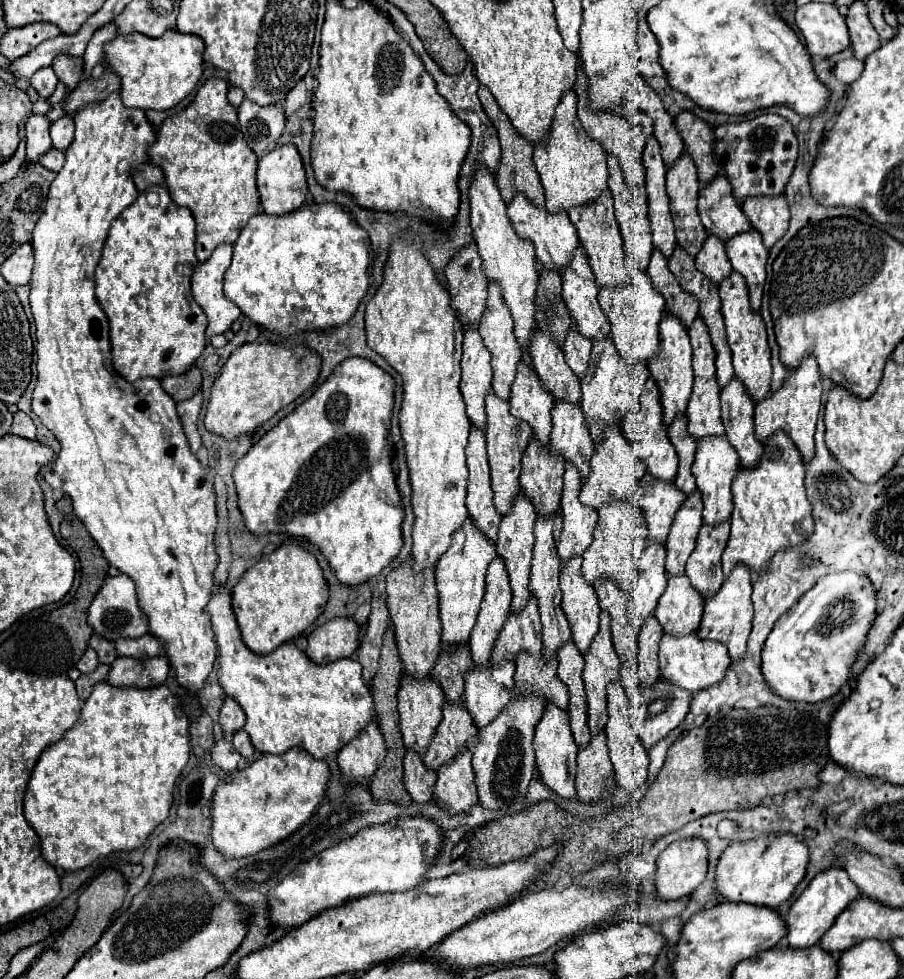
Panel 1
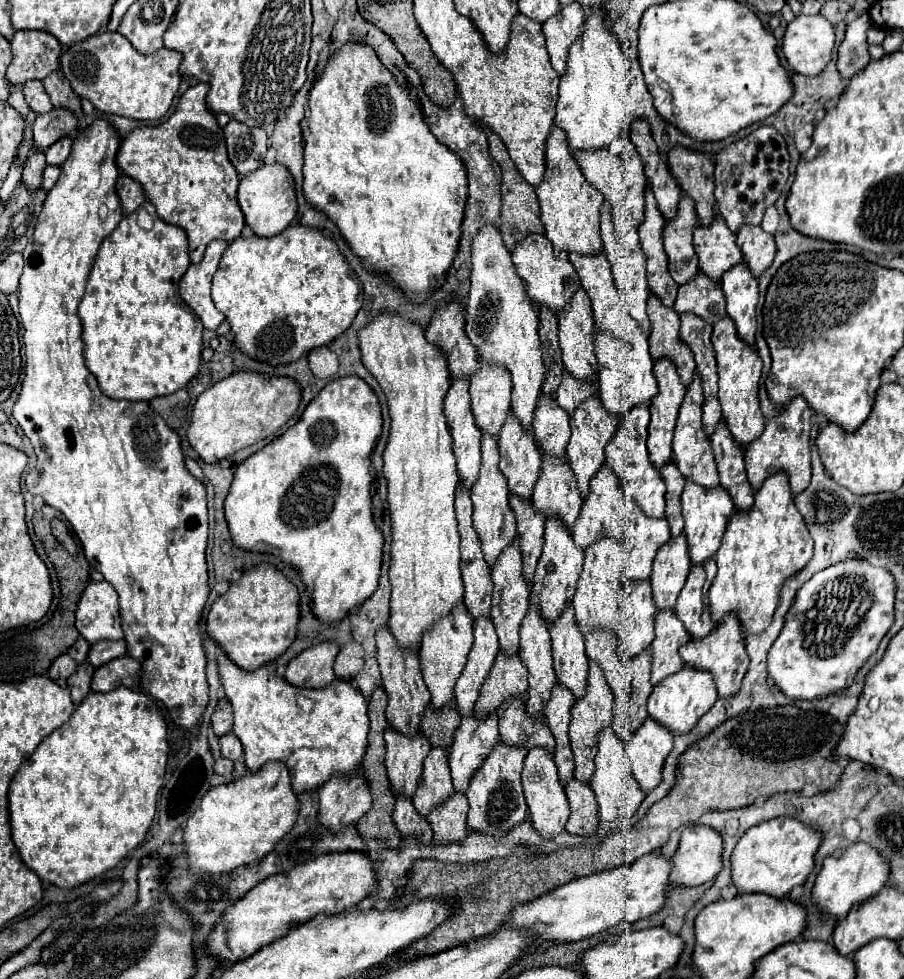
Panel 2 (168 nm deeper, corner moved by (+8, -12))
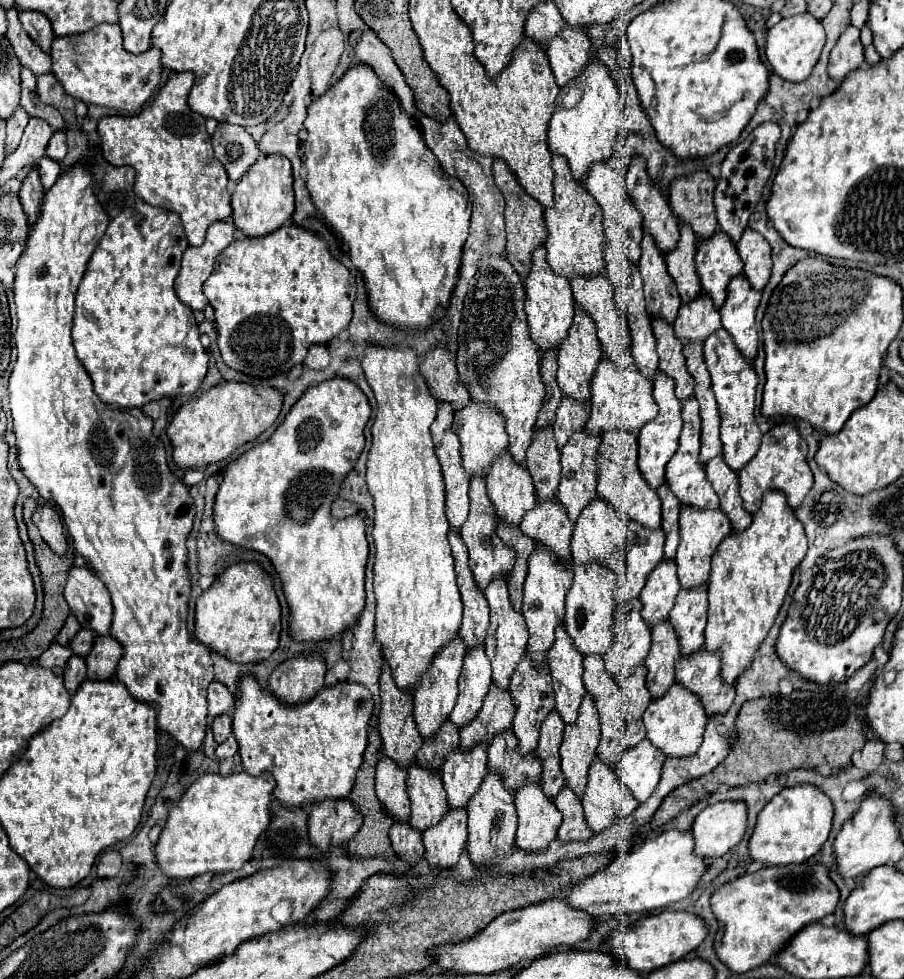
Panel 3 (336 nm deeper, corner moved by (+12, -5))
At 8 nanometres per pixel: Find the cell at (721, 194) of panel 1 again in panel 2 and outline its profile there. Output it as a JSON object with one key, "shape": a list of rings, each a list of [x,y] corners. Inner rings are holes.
{"shape":[[[719,214],[709,226],[699,224],[695,228],[693,244],[699,256],[699,268],[713,280],[719,280],[725,270],[743,258],[735,242],[735,234],[727,228],[725,220]]]}

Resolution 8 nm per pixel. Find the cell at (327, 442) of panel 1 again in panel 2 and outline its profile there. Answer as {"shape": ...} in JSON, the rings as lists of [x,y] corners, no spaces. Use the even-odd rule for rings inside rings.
{"shape":[[[357,376],[331,380],[309,402],[295,426],[235,468],[235,478],[225,498],[225,518],[233,542],[243,550],[269,552],[293,564],[311,592],[313,614],[321,622],[341,620],[377,590],[385,538],[373,522],[373,478],[369,470],[371,452],[381,436],[381,422],[379,400],[365,380]]]}

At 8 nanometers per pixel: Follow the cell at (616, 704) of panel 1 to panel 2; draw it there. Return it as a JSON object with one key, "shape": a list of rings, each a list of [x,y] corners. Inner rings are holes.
{"shape":[[[605,726],[599,732],[599,740],[597,740],[597,756],[595,756],[595,774],[591,778],[591,786],[597,794],[597,802],[599,802],[599,818],[601,820],[617,820],[617,818],[631,818],[639,804],[645,798],[645,792],[639,790],[637,780],[631,774],[631,766],[627,760],[627,752],[625,752],[625,744],[623,740],[615,734],[613,726]]]}

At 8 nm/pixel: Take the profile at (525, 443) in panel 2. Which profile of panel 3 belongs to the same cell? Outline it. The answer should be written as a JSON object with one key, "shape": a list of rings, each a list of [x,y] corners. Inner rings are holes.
{"shape":[[[503,451],[499,461],[491,465],[491,473],[487,475],[487,495],[493,503],[495,517],[513,527],[521,523],[525,513],[533,509],[537,501],[525,465],[515,465],[507,451]]]}

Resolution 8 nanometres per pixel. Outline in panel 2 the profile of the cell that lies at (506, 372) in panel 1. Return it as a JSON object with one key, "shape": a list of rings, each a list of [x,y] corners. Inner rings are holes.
{"shape":[[[481,360],[479,370],[471,378],[469,392],[471,392],[471,408],[473,408],[475,424],[479,426],[479,430],[499,436],[503,420],[511,408],[511,400],[509,400],[509,396],[511,396],[511,374],[507,374],[507,370],[503,366],[485,364]]]}

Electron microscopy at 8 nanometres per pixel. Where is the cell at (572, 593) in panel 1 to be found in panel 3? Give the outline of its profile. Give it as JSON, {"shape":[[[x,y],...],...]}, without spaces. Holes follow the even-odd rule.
{"shape":[[[563,625],[555,629],[555,645],[549,651],[547,663],[555,693],[555,711],[561,715],[565,725],[573,725],[577,719],[577,711],[581,699],[585,695],[583,689],[583,655],[571,645],[571,637],[563,633]]]}

